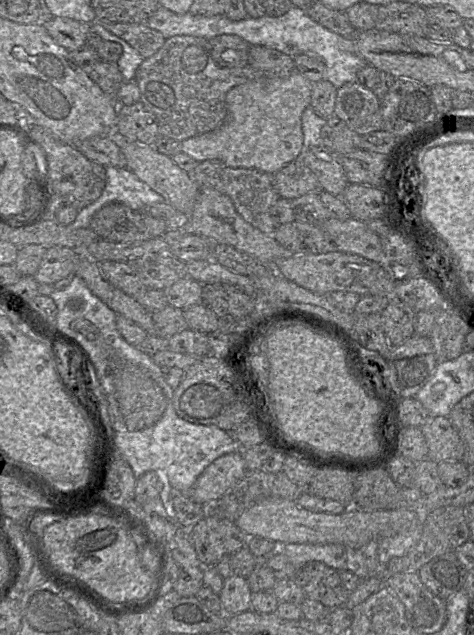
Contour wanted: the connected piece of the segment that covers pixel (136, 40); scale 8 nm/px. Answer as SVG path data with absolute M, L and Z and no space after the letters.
M102 23L102 25L135 48L143 58L154 55L166 40L160 31L142 23Z

